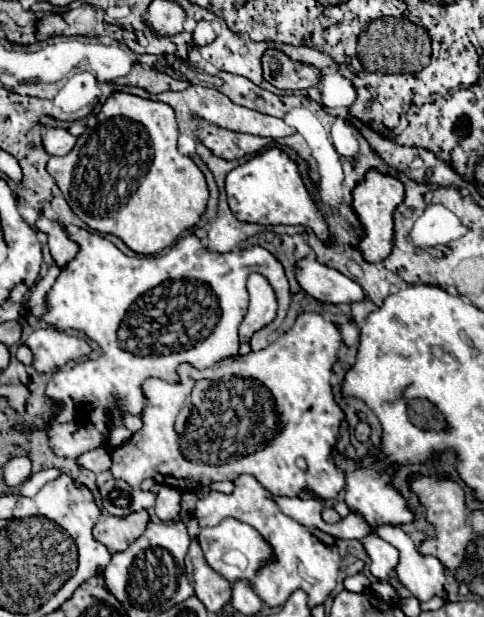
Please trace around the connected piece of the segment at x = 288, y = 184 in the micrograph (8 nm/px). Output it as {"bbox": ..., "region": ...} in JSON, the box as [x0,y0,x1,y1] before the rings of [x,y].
{"bbox":[226,148,330,242],"region":[[[268,148],[248,162],[236,166],[226,176],[226,194],[230,210],[236,218],[242,222],[254,222],[264,226],[276,226],[276,224],[302,224],[314,230],[314,234],[322,242],[330,242],[330,230],[328,224],[318,210],[314,198],[306,190],[302,176],[298,172],[298,164],[288,158],[286,152],[280,148]]]}

